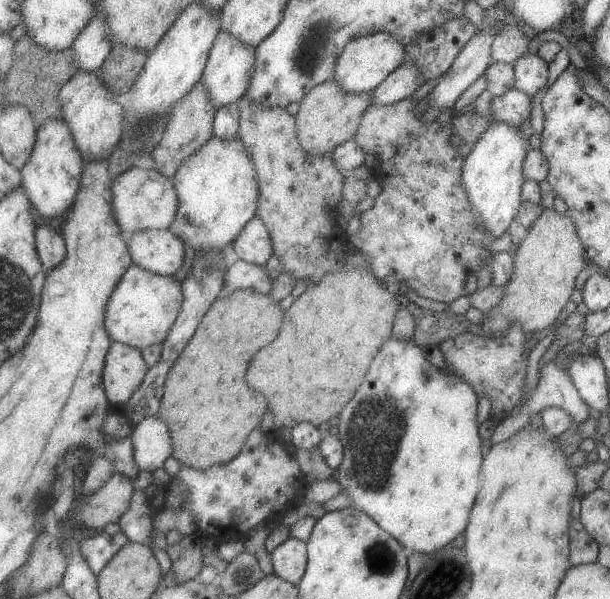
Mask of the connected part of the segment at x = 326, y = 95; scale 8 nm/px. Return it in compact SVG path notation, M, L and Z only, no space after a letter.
M332 80L318 85L301 102L301 108L297 115L300 140L304 148L310 154L330 155L338 146L348 141L356 141L362 121L373 105L372 92L356 94L356 92L346 92L338 80Z

